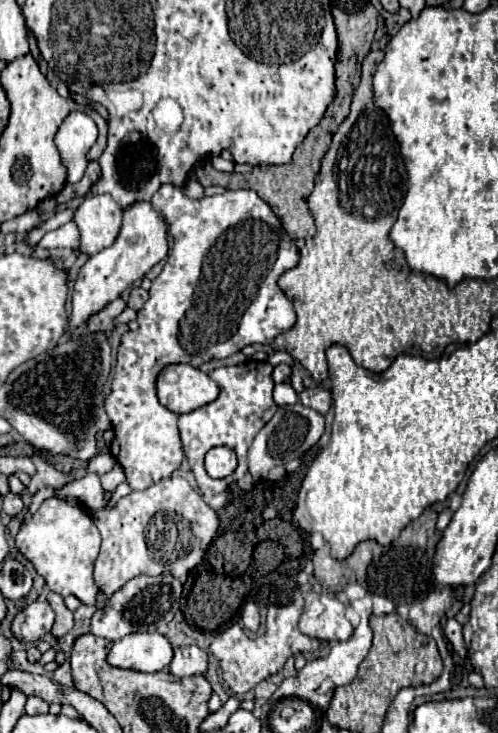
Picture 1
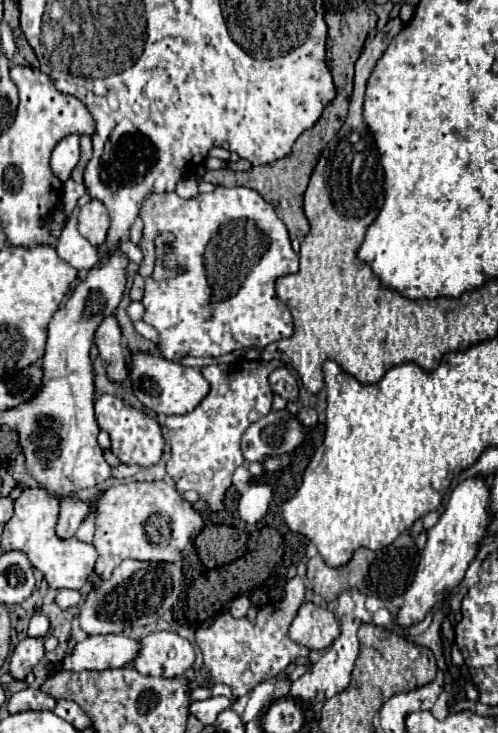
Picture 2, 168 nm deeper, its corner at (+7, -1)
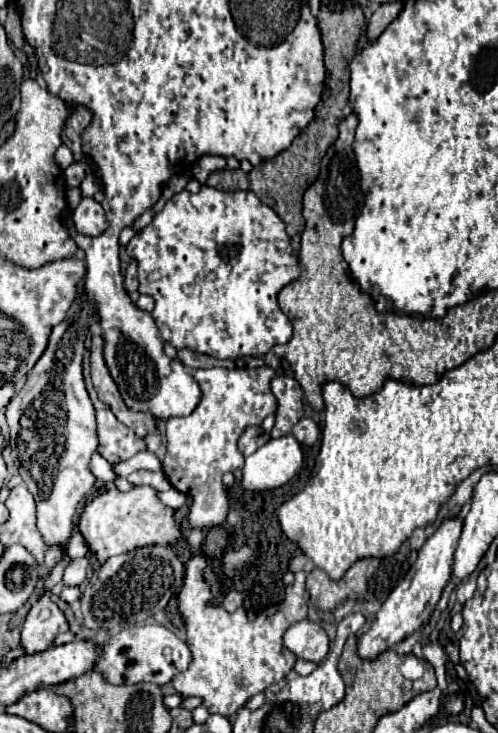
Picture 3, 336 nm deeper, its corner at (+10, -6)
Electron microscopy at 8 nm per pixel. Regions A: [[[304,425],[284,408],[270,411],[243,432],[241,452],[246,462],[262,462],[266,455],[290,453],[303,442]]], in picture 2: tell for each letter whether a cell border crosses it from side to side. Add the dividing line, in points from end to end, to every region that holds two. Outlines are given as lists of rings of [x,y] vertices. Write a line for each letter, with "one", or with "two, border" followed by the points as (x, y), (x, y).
A: one

